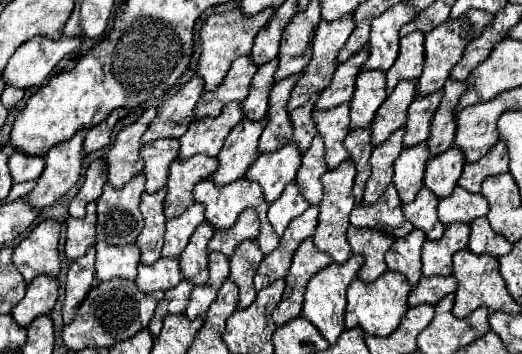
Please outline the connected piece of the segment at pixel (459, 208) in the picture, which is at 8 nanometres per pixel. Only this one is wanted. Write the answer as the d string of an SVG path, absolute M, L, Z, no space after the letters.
M454 187L452 195L440 199L438 217L444 225L450 223L472 223L476 217L484 217L488 213L488 201L480 193L464 191L462 187Z

